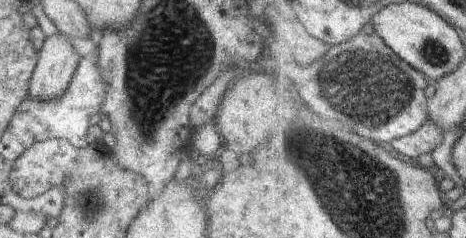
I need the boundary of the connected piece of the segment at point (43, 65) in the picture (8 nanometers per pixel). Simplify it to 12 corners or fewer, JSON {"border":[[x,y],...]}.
{"border":[[64,34],[46,37],[29,96],[58,100],[80,56]]}

